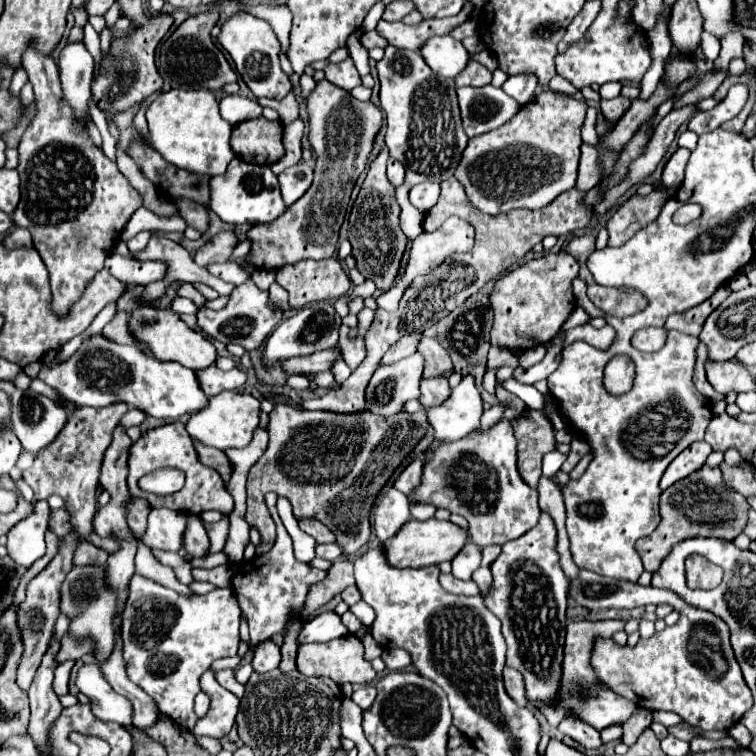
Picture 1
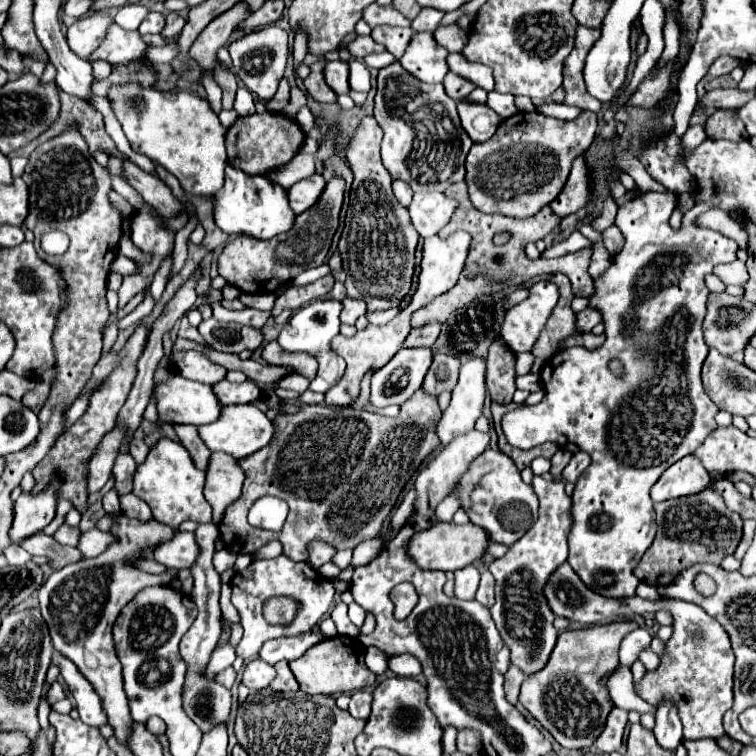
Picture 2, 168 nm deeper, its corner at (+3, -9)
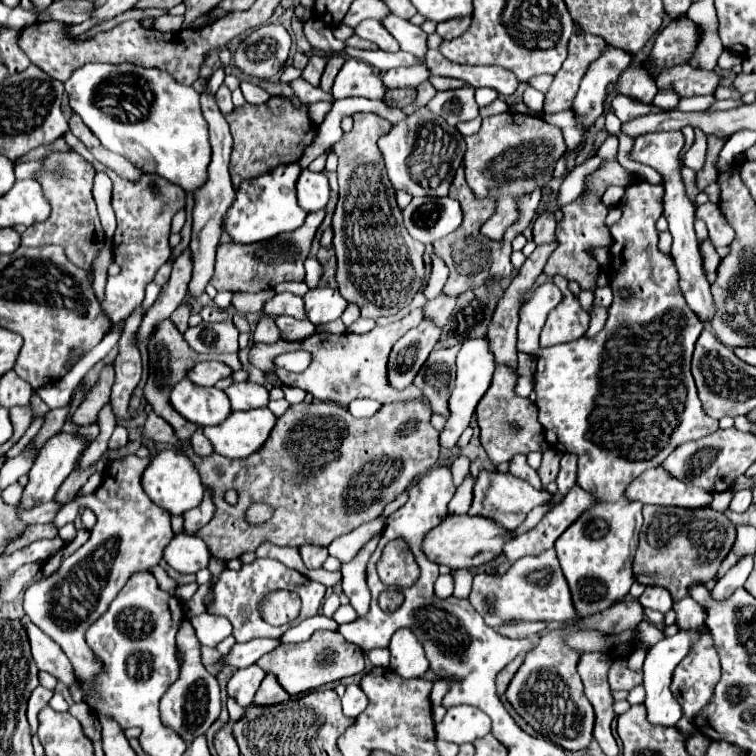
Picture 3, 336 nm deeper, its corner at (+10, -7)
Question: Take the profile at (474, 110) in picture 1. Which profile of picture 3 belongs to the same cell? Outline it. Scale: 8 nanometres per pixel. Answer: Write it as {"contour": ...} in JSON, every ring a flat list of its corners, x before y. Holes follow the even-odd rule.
{"contour":[[476,117,476,119,472,119,472,121,462,121,462,123,458,123,456,127,458,127,458,131,460,131,462,135,474,135,474,133,480,129,480,125,482,125,482,117]]}

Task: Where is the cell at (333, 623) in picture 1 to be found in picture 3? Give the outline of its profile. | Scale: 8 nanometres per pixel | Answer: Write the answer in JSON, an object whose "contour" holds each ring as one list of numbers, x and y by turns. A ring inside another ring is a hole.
{"contour":[[258,637,254,641,248,643,236,643,230,651,230,655,224,657,226,665,234,665,234,667,248,667,252,663,256,663,264,653,274,651,278,645,282,645,278,639,270,639,270,637]]}

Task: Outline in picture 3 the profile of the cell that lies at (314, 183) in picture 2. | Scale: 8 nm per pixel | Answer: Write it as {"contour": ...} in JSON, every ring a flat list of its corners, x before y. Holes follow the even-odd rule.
{"contour":[[304,169,298,177,296,193,298,193,298,205,306,209,306,213,324,209,328,203,328,193,330,193,326,175]]}

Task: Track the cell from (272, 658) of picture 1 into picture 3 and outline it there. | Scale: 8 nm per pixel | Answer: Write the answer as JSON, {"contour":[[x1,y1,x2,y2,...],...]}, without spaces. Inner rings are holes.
{"contour":[[258,665,238,669,228,681,228,695,234,697,242,707,246,707,254,701,254,693,258,691,264,677,266,673]]}

